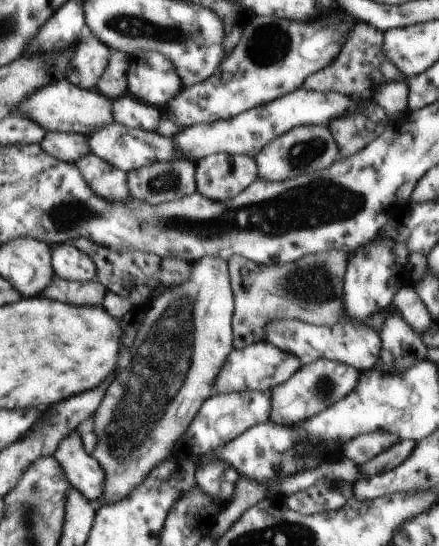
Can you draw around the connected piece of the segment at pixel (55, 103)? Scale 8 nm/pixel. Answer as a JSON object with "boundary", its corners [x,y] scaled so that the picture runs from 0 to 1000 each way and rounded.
{"boundary":[[[157,145],[125,148],[121,154],[73,172],[41,198],[43,205],[105,240],[139,240],[141,244],[185,244],[210,247],[228,234],[264,223],[257,185],[221,163],[194,165]]]}

